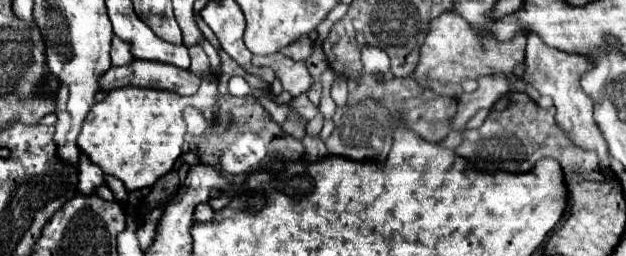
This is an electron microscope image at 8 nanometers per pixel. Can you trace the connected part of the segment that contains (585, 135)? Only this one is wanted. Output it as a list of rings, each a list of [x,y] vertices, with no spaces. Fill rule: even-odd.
[[[535,34],[527,36],[527,56],[525,56],[525,82],[531,84],[539,94],[551,96],[553,104],[557,108],[555,122],[557,126],[565,132],[573,144],[577,144],[583,150],[593,150],[599,156],[599,168],[603,176],[609,176],[609,154],[607,154],[607,144],[593,120],[593,100],[583,92],[581,88],[581,76],[591,68],[591,60],[585,56],[577,54],[567,54],[567,52],[557,52],[555,48],[543,44]]]

